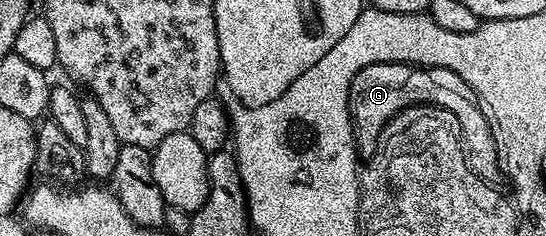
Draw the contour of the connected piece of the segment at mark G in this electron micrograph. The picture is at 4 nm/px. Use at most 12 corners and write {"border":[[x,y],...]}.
{"border":[[370,65],[349,103],[360,158],[402,109],[457,115],[475,178],[504,180],[473,87],[453,71]]}

